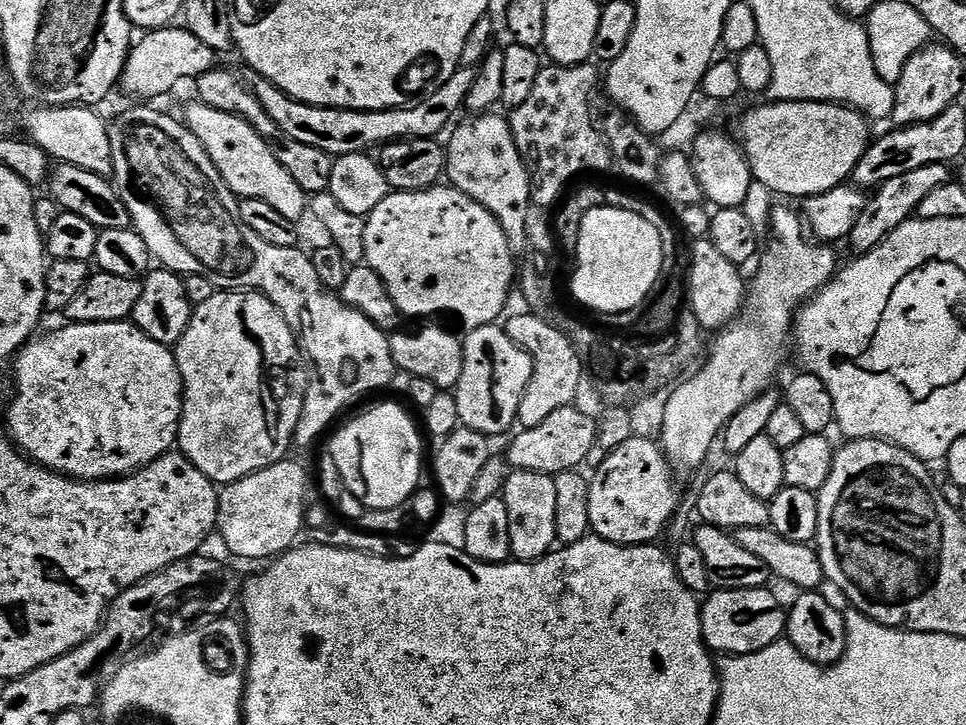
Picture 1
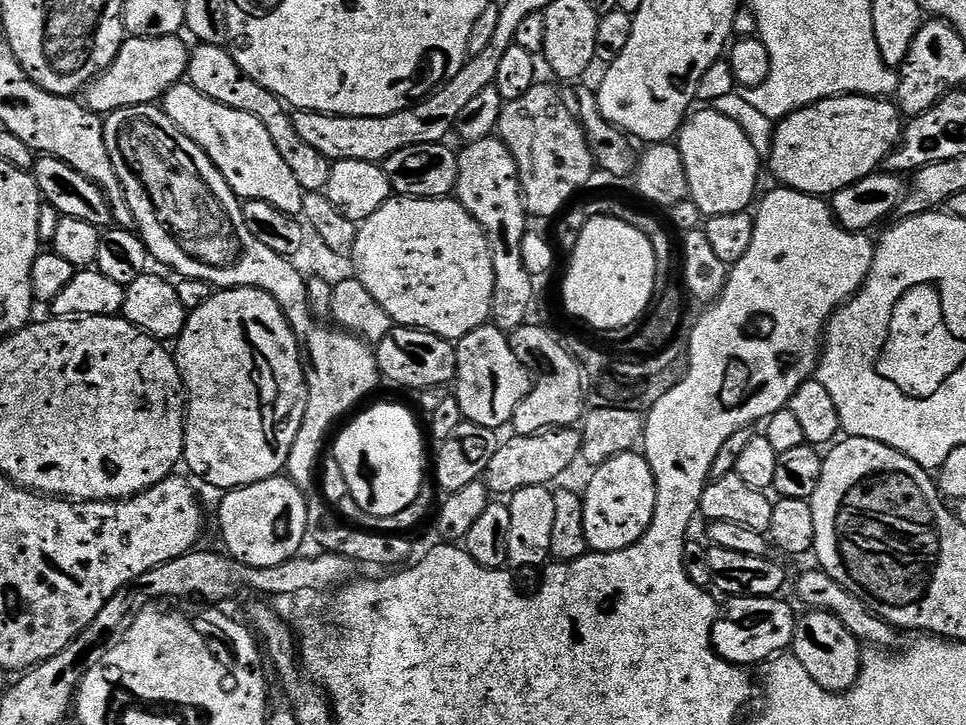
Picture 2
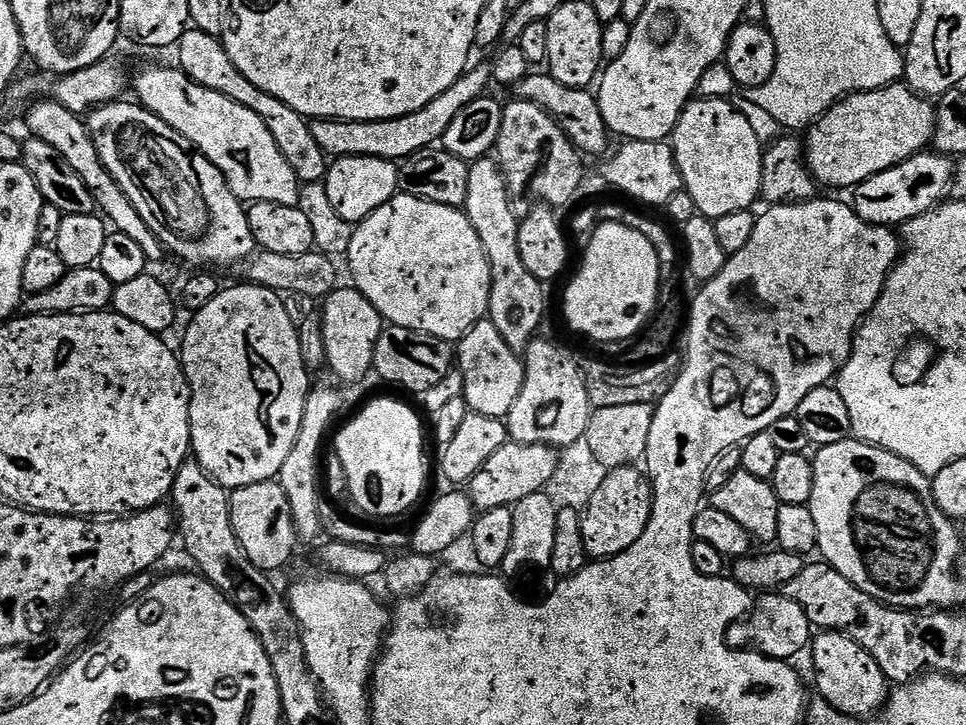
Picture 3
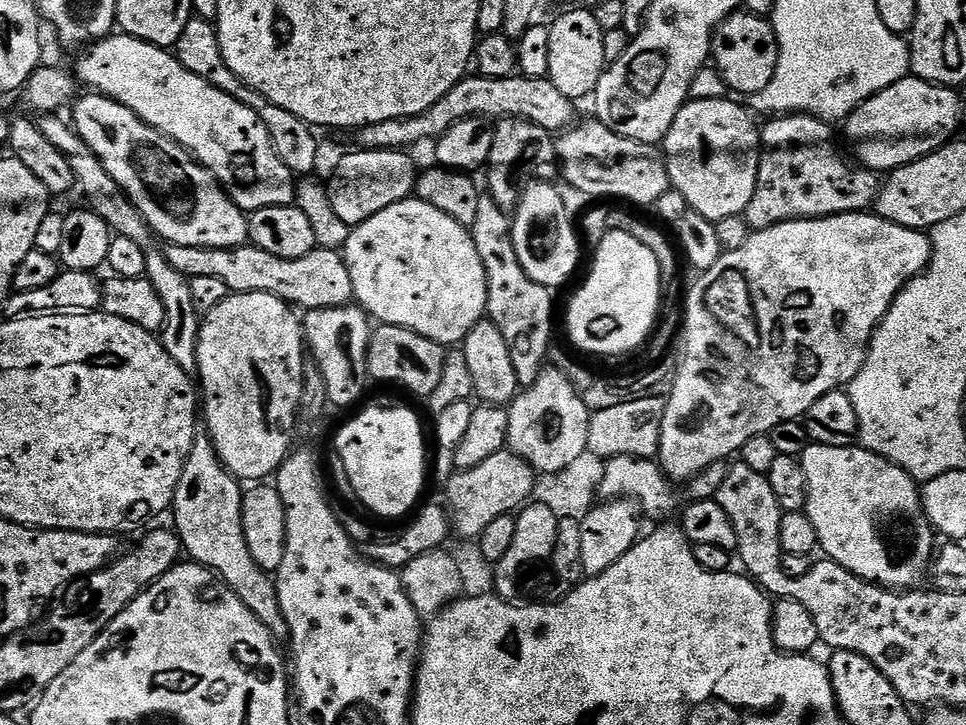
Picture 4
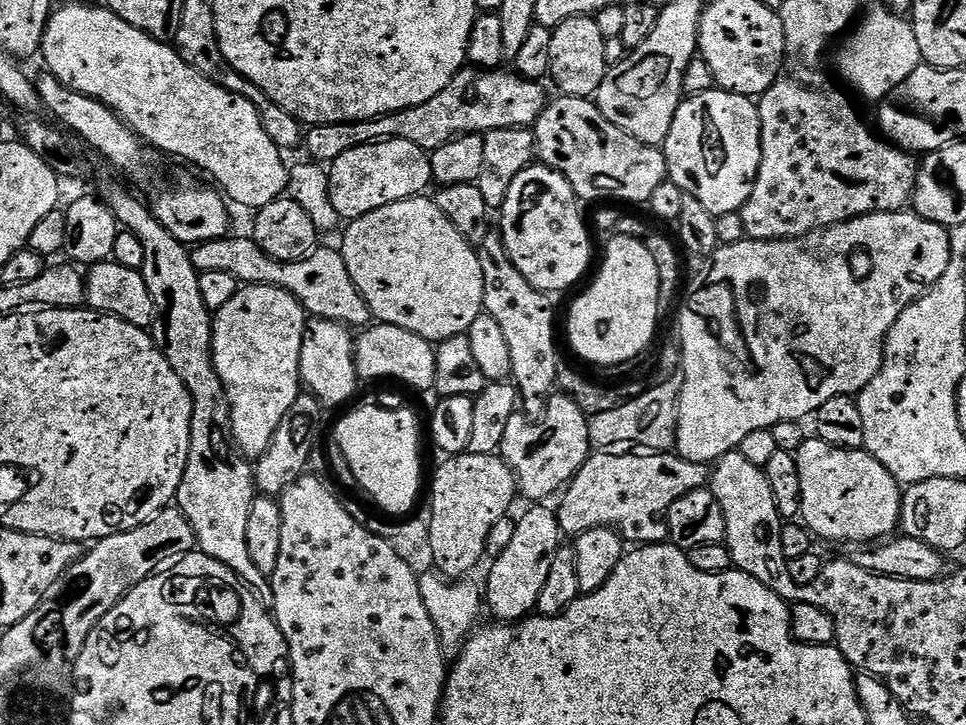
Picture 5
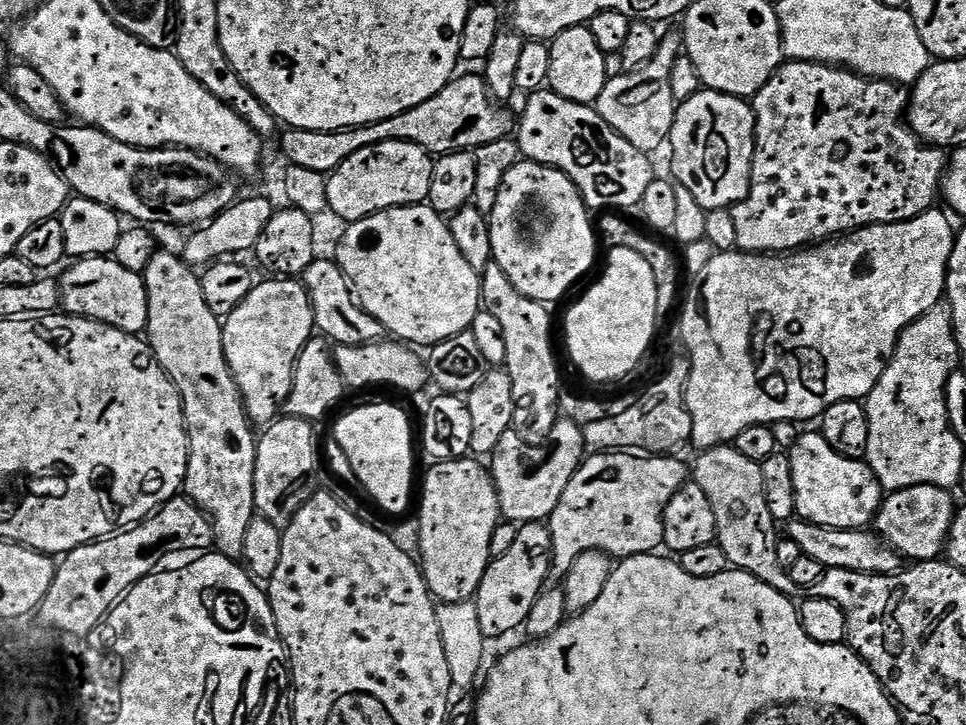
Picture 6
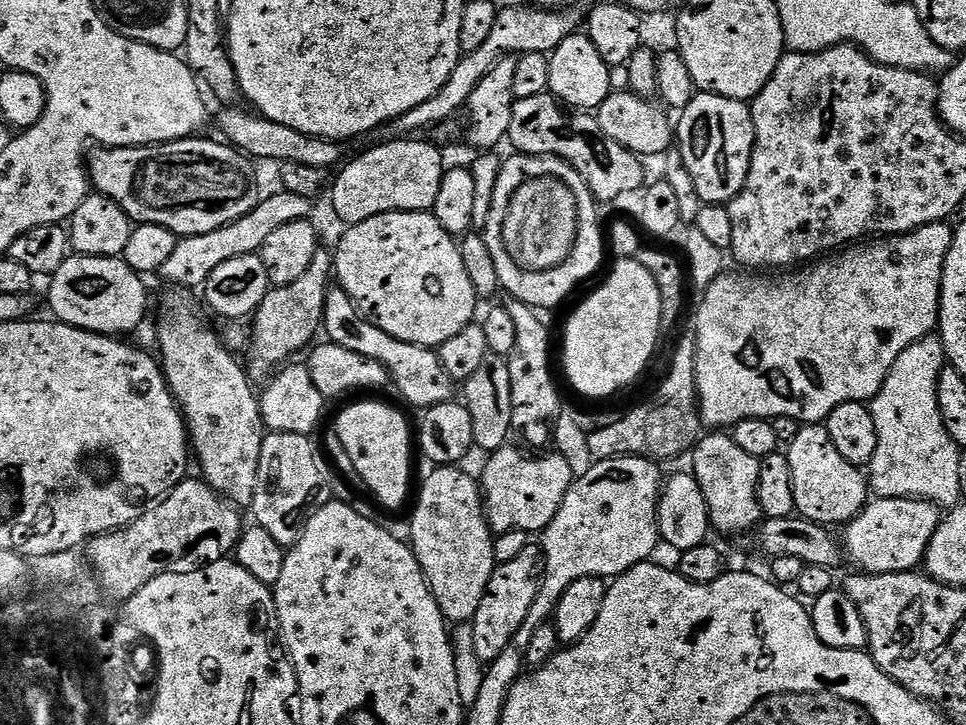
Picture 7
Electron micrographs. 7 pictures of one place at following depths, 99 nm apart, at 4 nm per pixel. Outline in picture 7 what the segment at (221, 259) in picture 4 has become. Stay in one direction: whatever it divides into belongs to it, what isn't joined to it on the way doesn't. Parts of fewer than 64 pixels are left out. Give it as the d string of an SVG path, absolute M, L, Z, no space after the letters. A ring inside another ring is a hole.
M339 286L329 287L324 303L323 331L328 331L327 339L331 343L342 346L346 350L354 350L354 354L362 354L374 362L378 362L387 370L391 383L416 407L416 410L432 408L435 404L446 404L457 395L458 381L446 374L446 366L442 366L439 355L433 349L423 348L410 342L402 342L377 324L372 323L361 312L360 307Z

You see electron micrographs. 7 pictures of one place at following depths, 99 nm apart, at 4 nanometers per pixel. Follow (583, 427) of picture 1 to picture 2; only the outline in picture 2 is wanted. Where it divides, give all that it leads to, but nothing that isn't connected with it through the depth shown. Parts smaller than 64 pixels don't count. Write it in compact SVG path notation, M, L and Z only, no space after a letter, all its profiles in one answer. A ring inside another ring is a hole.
M575 427L571 428L550 428L547 432L535 432L533 436L509 435L509 440L505 439L500 445L500 449L490 458L490 466L483 474L483 481L488 485L489 493L498 495L500 498L507 498L513 492L522 490L522 486L542 486L543 484L551 485L552 480L556 480L575 460L581 459L580 447L582 438Z

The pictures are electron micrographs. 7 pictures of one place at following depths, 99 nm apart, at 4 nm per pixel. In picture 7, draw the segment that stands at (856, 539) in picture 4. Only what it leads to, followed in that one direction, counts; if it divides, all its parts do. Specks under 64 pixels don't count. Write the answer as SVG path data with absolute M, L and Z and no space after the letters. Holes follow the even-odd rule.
M823 423L805 424L787 445L790 478L794 482L796 512L806 520L825 526L847 525L863 510L870 499L870 484L865 473L855 468L830 442L830 434Z

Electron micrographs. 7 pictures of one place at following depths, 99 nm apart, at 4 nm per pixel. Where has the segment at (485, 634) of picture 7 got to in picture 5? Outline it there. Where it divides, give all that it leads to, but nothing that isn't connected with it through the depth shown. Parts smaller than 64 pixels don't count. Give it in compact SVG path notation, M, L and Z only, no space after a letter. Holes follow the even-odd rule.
M532 506L516 520L514 539L510 546L495 557L486 589L486 608L500 622L519 622L536 612L538 594L546 586L546 574L550 574L550 562L562 547L562 533L555 511L548 506Z

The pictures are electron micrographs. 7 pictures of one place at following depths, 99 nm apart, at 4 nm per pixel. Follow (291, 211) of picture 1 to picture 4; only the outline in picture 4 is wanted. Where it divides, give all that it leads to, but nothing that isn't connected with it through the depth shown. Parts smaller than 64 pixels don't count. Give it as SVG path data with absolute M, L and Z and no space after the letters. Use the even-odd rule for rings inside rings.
M109 34L104 39L95 41L85 52L88 53L74 67L77 81L81 85L89 84L92 87L89 89L95 90L99 95L119 100L122 106L129 108L142 122L154 126L154 130L170 137L174 143L181 144L201 166L215 176L228 197L239 208L243 208L245 213L251 214L259 208L282 206L295 201L296 180L292 171L284 165L282 158L278 158L270 134L266 126L262 126L254 110L242 106L242 102L230 98L230 94L198 78L198 74L190 74L190 70L186 70L186 66L182 66L182 62L169 49L142 42L133 36Z

